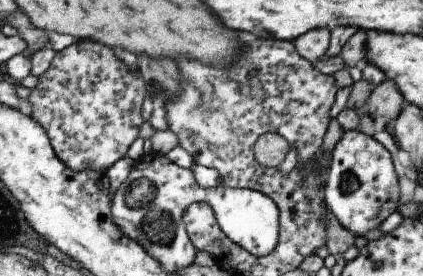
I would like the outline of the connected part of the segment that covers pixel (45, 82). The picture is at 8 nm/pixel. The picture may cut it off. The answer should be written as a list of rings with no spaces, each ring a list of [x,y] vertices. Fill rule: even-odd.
[[[77,41],[77,43],[73,43],[73,45],[69,45],[69,47],[56,52],[50,67],[41,74],[38,79],[37,85],[31,89],[28,97],[32,109],[30,116],[37,123],[40,123],[41,127],[47,132],[55,155],[57,155],[67,167],[75,171],[81,171],[87,168],[105,171],[116,161],[127,156],[129,146],[138,138],[139,127],[141,127],[145,121],[141,116],[141,105],[143,105],[143,101],[145,101],[145,97],[147,96],[147,84],[144,82],[140,71],[131,71],[131,67],[127,67],[121,59],[117,59],[115,53],[113,53],[109,47],[103,47],[103,45],[97,45],[97,43],[89,43],[89,41]]]

